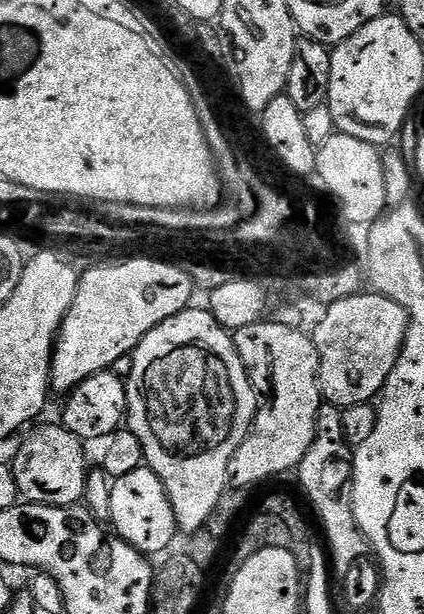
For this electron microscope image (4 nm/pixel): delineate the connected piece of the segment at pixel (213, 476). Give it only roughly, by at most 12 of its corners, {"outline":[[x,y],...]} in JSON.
{"outline":[[209,309],[133,352],[126,422],[179,531],[212,516],[259,396]]}

